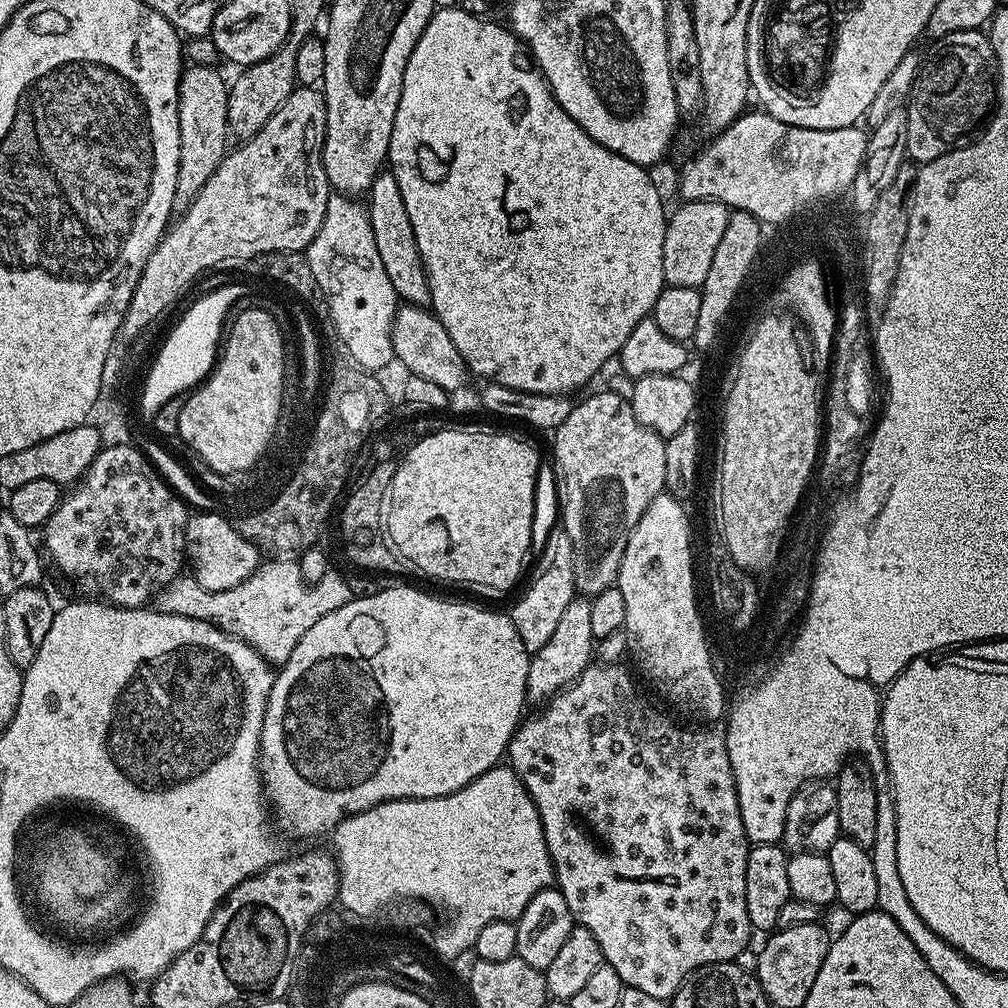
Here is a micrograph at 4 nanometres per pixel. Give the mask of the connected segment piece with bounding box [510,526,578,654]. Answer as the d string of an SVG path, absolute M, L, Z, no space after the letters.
M563 526L553 529L546 538L545 548L535 559L536 565L532 568L528 589L525 590L524 597L510 609L514 630L518 630L518 638L522 638L522 646L529 654L542 650L542 646L550 642L566 606L570 606L570 602L578 596L574 582L574 550L570 534L566 534Z

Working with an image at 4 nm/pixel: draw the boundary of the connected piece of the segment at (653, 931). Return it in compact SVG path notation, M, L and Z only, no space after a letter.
M620 662L589 664L577 680L573 680L563 692L556 693L543 705L544 712L537 716L529 715L521 723L508 744L506 760L536 803L552 859L554 884L559 888L562 898L566 898L566 906L570 906L573 921L594 934L603 963L616 971L625 986L642 990L642 994L650 994L650 998L668 1002L690 973L705 968L707 964L732 962L740 950L749 947L748 939L754 936L752 923L746 914L746 858L750 841L742 826L736 783L723 735L719 731L712 732L716 730L708 726L679 728L666 713L659 712L640 693L639 686L632 681L631 674L623 666Z

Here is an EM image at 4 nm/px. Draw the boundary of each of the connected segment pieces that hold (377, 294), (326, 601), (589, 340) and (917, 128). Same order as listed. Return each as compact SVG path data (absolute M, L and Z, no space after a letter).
M329 195L322 226L308 243L306 257L310 270L321 287L323 303L328 303L332 324L336 327L345 350L360 363L356 364L361 369L374 370L372 368L384 368L388 363L393 363L392 323L396 317L398 297L394 286L390 286L390 278L386 274L386 266L382 266L382 258L378 258L378 246L374 246L374 230L370 226L367 207L356 198Z
M272 558L269 564L268 561L261 563L246 582L230 586L230 590L213 592L198 586L191 574L184 574L156 593L154 608L158 612L210 622L246 642L260 653L260 659L279 666L288 661L290 654L294 654L294 646L298 646L302 634L306 634L318 618L326 618L326 614L353 599L354 591L339 574L339 571L329 570L320 581L311 585L304 580L295 559Z
M459 6L451 8L437 7L436 11L432 13L426 30L422 30L422 34L410 54L410 62L406 62L406 74L402 78L402 98L398 102L398 114L394 118L394 130L390 134L387 163L390 165L390 171L392 171L394 178L398 182L398 190L402 190L402 202L406 202L406 214L410 214L410 226L414 226L414 238L418 242L420 257L428 275L428 285L432 295L431 311L440 319L442 326L446 326L446 334L450 334L450 342L454 342L454 346L458 346L458 354L462 354L462 358L468 363L469 373L476 375L477 372L478 375L485 376L483 378L485 381L501 384L514 390L522 390L523 392L550 394L551 396L572 394L575 388L580 388L583 384L590 383L599 374L600 367L611 356L612 359L619 357L622 346L626 342L626 338L630 338L630 333L633 332L634 326L638 326L638 322L649 319L652 307L658 302L658 294L666 287L664 271L662 270L662 242L666 238L666 226L668 225L666 211L664 212L664 200L660 197L660 192L656 189L655 182L652 181L651 175L653 173L647 168L638 166L634 162L630 162L626 158L606 150L606 146L594 142L594 138L590 138L590 134L586 134L586 130L582 130L582 126L578 126L578 122L574 122L574 118L570 118L570 114L566 114L566 110L562 110L559 102L552 97L552 91L548 89L544 75L536 67L520 37L505 27L505 25L504 29L502 25L495 24L494 21L488 19L492 18L485 18L475 12L467 12L467 10Z
M980 28L958 29L938 40L940 49L916 73L916 83L906 101L908 113L908 133L906 146L907 159L917 165L934 162L950 150L969 143L981 131L982 125L993 115L998 103L998 77L996 74L996 55L987 35Z

